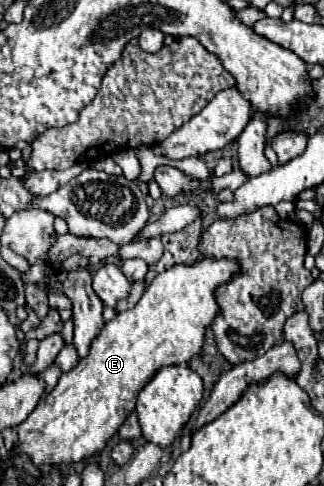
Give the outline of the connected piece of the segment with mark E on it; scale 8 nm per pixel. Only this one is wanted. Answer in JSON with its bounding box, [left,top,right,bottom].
[16,258,240,466]

